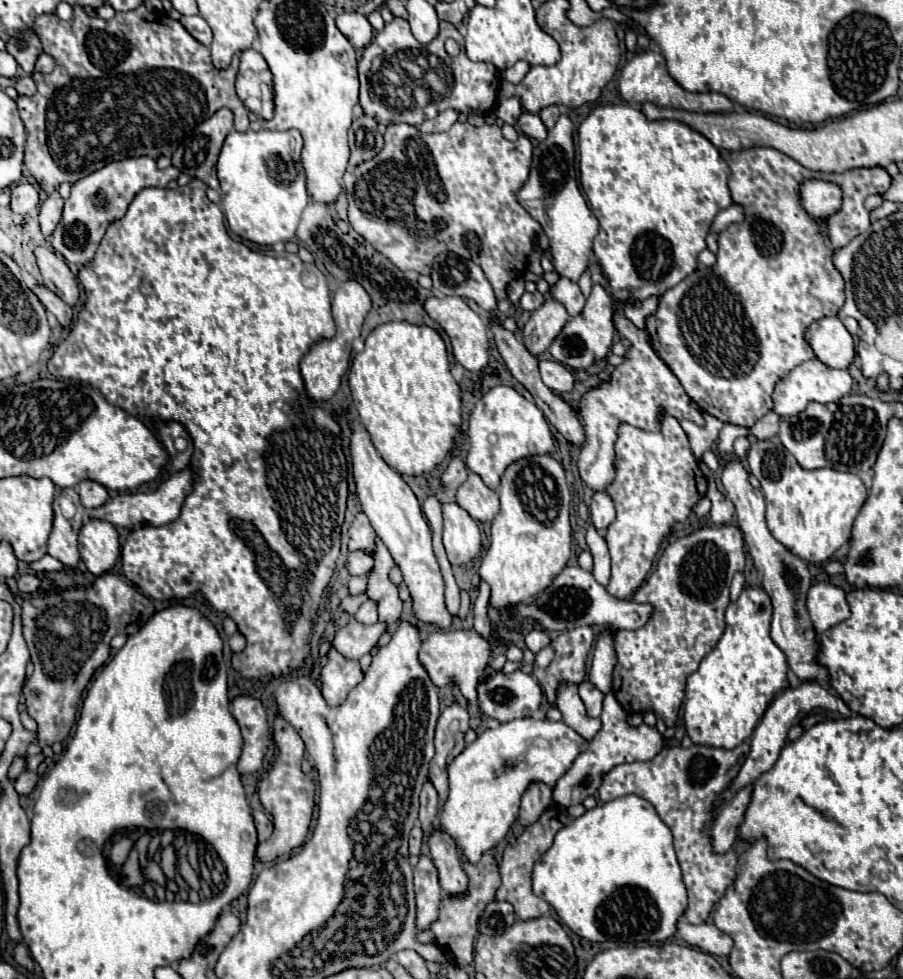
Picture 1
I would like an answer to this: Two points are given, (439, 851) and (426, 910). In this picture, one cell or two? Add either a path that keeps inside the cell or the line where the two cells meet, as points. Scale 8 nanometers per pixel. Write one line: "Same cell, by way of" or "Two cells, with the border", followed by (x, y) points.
Two cells, with the border (427, 853), (431, 857), (433, 864), (435, 864), (436, 873), (438, 873), (439, 884), (441, 885), (442, 891), (444, 892), (444, 897)

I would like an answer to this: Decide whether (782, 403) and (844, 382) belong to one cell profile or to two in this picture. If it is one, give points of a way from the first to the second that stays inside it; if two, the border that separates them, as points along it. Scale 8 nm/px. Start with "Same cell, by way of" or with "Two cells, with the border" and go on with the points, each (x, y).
Same cell, by way of (799, 392), (810, 382), (823, 375)

